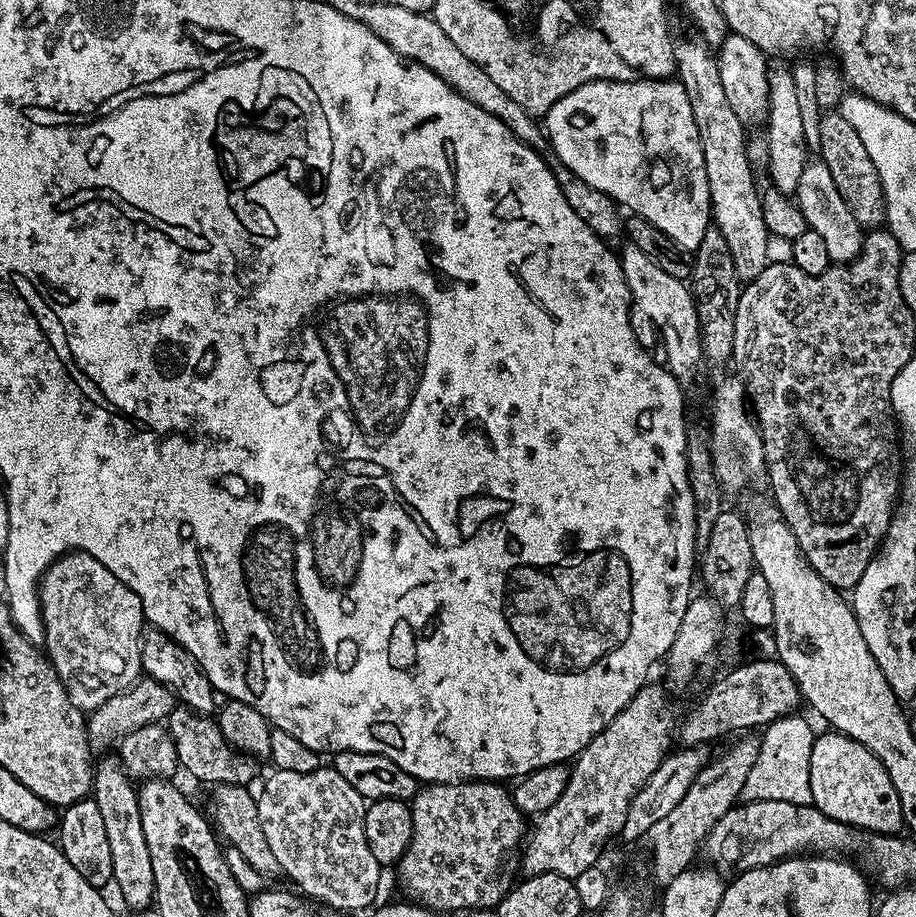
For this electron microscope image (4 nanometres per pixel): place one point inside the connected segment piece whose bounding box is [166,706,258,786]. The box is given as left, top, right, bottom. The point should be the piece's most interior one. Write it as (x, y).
(201, 748)

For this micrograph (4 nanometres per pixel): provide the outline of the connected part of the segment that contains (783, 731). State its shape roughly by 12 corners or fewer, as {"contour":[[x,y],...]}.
{"contour":[[807,718],[763,729],[741,801],[812,803]]}

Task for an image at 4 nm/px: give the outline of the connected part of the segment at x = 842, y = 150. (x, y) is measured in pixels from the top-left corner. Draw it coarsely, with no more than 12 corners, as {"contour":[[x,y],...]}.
{"contour":[[823,113],[818,153],[865,230],[885,223],[884,183],[858,130]]}

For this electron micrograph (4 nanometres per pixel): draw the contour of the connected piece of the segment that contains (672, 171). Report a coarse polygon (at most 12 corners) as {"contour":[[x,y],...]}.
{"contour":[[679,79],[586,82],[555,159],[685,253],[710,226]]}

